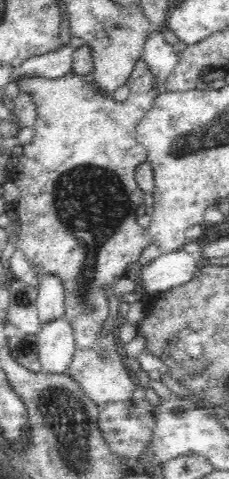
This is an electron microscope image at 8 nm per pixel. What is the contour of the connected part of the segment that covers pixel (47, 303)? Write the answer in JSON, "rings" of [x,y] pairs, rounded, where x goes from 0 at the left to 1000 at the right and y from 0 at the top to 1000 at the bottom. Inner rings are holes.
{"rings":[[[245,576],[175,582],[162,603],[162,668],[175,670],[175,681],[284,656],[279,601]]]}

